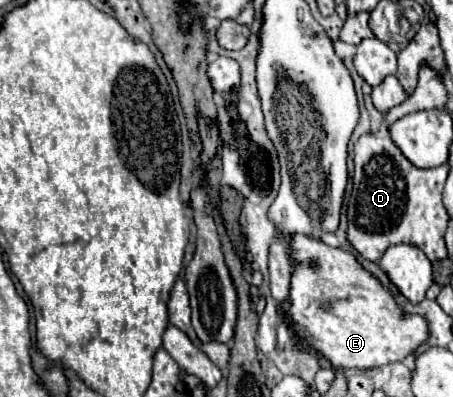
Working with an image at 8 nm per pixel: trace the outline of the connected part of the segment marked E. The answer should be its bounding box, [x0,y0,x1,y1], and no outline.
[290,236,428,368]

